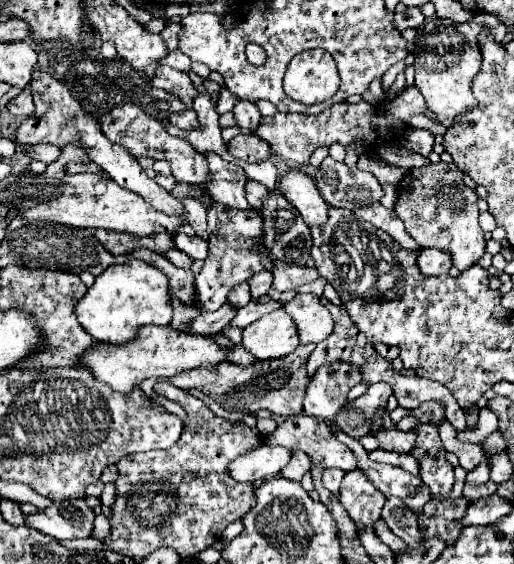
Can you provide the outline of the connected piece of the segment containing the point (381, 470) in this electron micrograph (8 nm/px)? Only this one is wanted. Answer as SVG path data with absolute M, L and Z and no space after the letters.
M332 426L332 432L334 436L344 442L356 456L358 460L358 468L370 478L370 482L386 496L386 498L400 498L412 512L420 512L420 508L424 508L424 504L430 500L430 492L428 492L428 486L418 478L418 476L412 476L396 466L390 466L390 464L378 464L378 462L372 462L368 458L368 452L360 446L358 440L350 438L348 434L340 432L338 428Z

